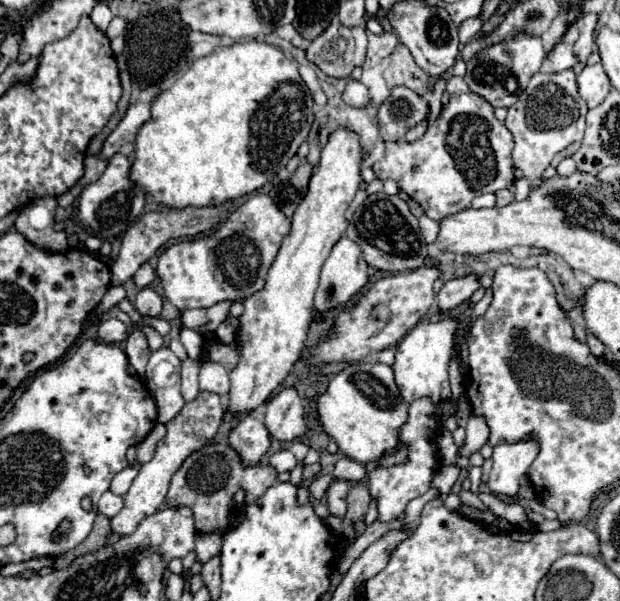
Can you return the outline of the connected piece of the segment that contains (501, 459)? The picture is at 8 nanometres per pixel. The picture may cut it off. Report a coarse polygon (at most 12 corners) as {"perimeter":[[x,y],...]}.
{"perimeter":[[526,440],[494,446],[488,486],[496,496],[516,496],[520,478],[540,452]]}

